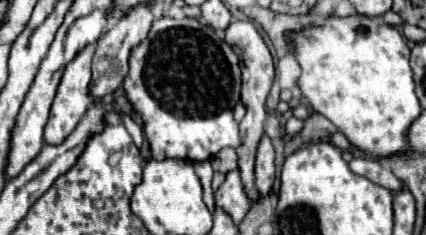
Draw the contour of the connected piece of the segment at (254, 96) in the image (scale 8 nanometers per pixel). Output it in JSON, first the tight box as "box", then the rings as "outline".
{"box":[225,20,273,202],"outline":[[[235,20],[227,28],[225,42],[231,44],[231,48],[237,52],[241,60],[241,72],[243,72],[243,88],[241,88],[241,102],[247,106],[247,114],[241,120],[241,146],[237,148],[239,154],[239,172],[245,186],[245,194],[251,202],[259,200],[259,192],[255,188],[255,154],[259,140],[263,138],[263,122],[265,122],[265,98],[269,94],[271,82],[273,82],[273,56],[261,38],[259,30],[249,20]]]}

